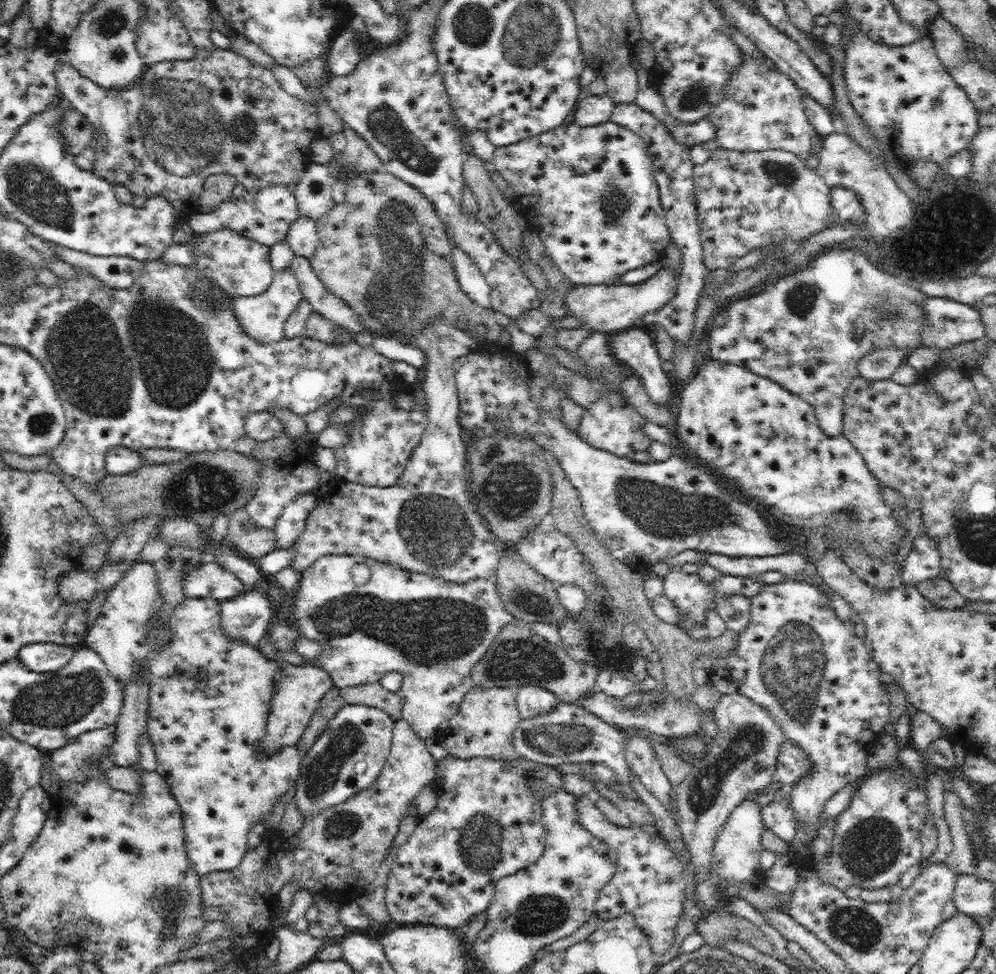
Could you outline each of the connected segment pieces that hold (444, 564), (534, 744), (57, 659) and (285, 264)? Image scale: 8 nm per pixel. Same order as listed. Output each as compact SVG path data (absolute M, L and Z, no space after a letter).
M439 316L432 318L418 334L414 334L413 348L420 348L426 353L426 363L423 368L425 370L424 382L422 384L423 391L425 392L425 398L427 400L428 412L427 412L427 425L424 434L421 436L421 441L418 446L410 454L411 458L408 460L408 464L404 466L404 472L400 476L399 481L391 487L377 487L366 486L358 482L348 482L341 477L331 478L327 483L324 483L316 491L316 500L314 508L308 515L304 532L296 539L293 550L293 561L291 567L298 572L306 570L309 566L312 566L313 562L316 562L318 558L327 554L336 555L362 555L370 557L381 563L390 563L396 566L400 566L406 570L414 571L417 573L424 573L434 577L442 577L446 581L453 583L467 583L472 579L487 579L494 576L497 571L497 566L501 557L499 544L494 538L493 532L488 526L488 521L477 510L477 504L472 494L469 493L469 486L471 483L471 475L468 468L467 458L467 442L466 435L464 434L462 427L460 426L459 419L459 402L457 393L457 384L455 381L455 370L453 362L466 354L471 350L479 347L479 341L469 336L468 333L462 331L458 327L454 327L447 322L442 322Z
M558 699L554 710L534 718L521 719L518 728L514 730L512 741L518 758L550 766L602 762L608 769L614 771L616 780L632 788L625 760L628 736L628 732L604 722L580 704Z
M38 642L24 646L16 658L22 661L31 672L52 673L64 668L72 660L74 654L70 646Z
M287 239L276 242L270 246L271 268L273 269L273 282L262 294L232 299L232 309L242 330L253 338L258 344L270 344L284 339L284 325L286 319L296 310L303 299L298 279L292 271L292 259L295 254L290 248Z

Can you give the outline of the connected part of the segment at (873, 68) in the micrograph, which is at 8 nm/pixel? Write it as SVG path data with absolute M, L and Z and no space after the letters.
M841 11L831 12L829 22L837 24L843 32L848 32L851 38L844 48L843 62L849 101L865 126L870 127L888 161L894 162L894 165L903 171L916 160L936 162L944 170L952 156L972 146L974 135L978 134L980 112L942 64L929 35L904 46L888 46L872 41L852 17L846 17Z

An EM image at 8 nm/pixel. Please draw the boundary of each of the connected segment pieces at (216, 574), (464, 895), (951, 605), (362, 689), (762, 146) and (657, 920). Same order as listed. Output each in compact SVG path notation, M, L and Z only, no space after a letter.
M206 561L184 574L182 589L187 597L212 597L223 602L244 592L245 584L233 572L224 569L218 561Z
M446 756L444 760L437 763L436 786L438 787L438 798L436 806L430 814L423 815L417 823L417 827L407 842L397 849L397 856L393 860L388 879L386 882L385 901L387 910L392 919L399 923L424 924L445 926L446 928L454 928L459 930L460 926L464 926L464 922L468 922L470 918L474 918L476 914L484 913L492 898L495 896L495 884L504 877L518 872L523 868L534 864L544 852L544 823L542 819L542 803L544 799L540 797L536 799L532 793L532 781L520 771L514 764L508 761L502 761L492 758L470 758L462 760L454 756Z
M944 576L919 582L917 587L920 593L938 608L961 609L967 602L966 598L962 597L954 585Z
M379 682L340 689L339 694L344 702L374 706L386 711L386 714L391 715L396 721L400 719L400 695L398 692L385 690Z
M744 55L740 66L730 74L724 98L706 116L716 125L719 147L743 151L786 150L806 161L810 153L819 156L824 136L818 135L807 120L803 105L805 92L771 61L758 61Z
M581 796L576 803L579 814L579 821L596 838L608 845L610 850L616 855L616 870L614 876L607 882L601 890L598 900L596 900L595 912L602 919L612 919L622 916L624 913L633 914L636 924L648 937L653 954L662 955L670 950L676 936L676 924L682 914L682 904L686 899L696 900L695 876L693 875L693 864L691 864L690 851L685 846L682 860L674 856L670 851L667 841L662 835L651 836L644 832L639 826L618 826L611 823L606 815L594 804L592 796Z

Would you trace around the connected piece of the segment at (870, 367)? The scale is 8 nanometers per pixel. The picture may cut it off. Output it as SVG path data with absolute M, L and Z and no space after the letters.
M897 346L872 350L860 358L857 364L859 375L868 380L890 379L910 352L912 350L909 348L898 348Z

